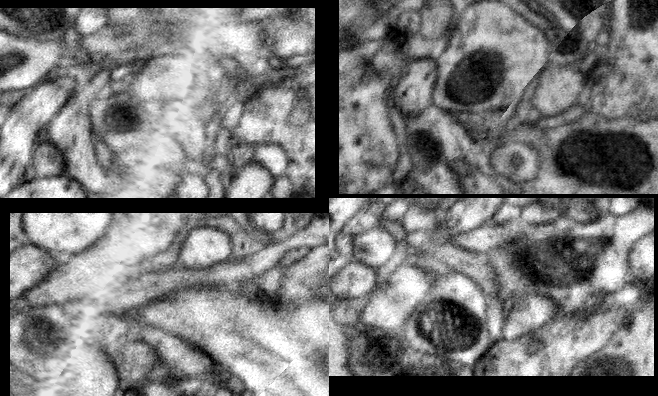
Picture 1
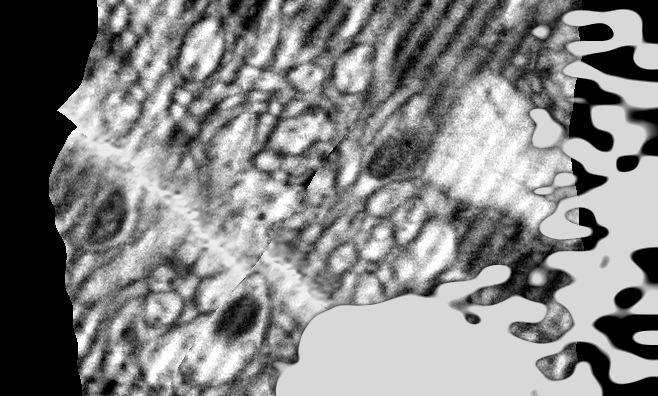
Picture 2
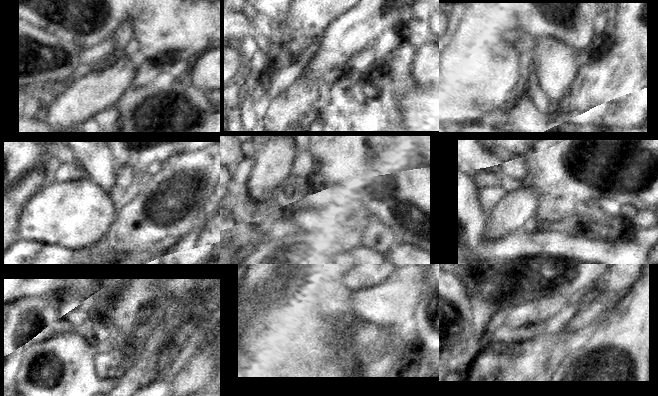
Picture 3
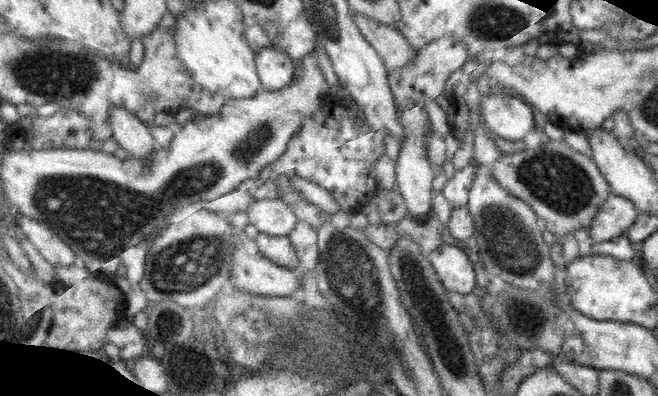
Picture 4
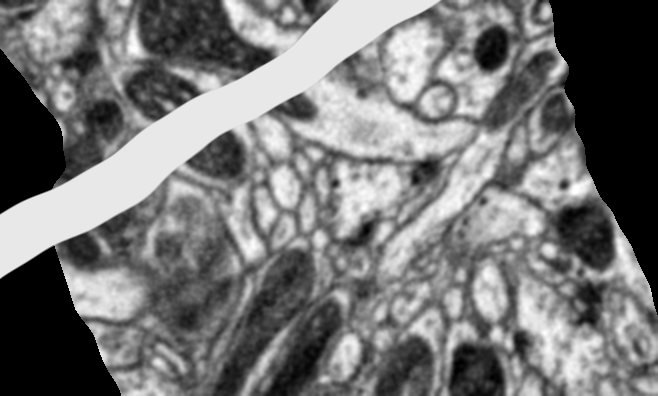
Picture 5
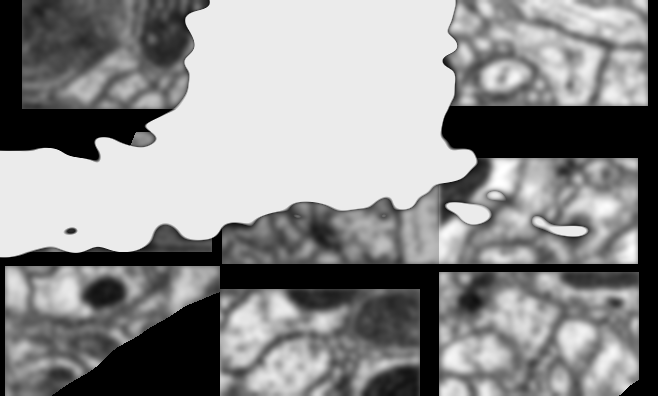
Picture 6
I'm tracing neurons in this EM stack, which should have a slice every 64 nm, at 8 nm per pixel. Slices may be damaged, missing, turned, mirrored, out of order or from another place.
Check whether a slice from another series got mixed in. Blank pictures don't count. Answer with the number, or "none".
none

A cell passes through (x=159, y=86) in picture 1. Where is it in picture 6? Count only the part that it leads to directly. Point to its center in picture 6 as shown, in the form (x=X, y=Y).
(x=505, y=76)

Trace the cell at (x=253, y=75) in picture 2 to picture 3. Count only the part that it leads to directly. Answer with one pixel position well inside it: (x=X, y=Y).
(x=227, y=149)

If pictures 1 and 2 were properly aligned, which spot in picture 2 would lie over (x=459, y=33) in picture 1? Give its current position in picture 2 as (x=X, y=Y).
(x=172, y=332)

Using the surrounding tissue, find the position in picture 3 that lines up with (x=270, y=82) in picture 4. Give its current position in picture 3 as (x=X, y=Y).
(x=434, y=73)

